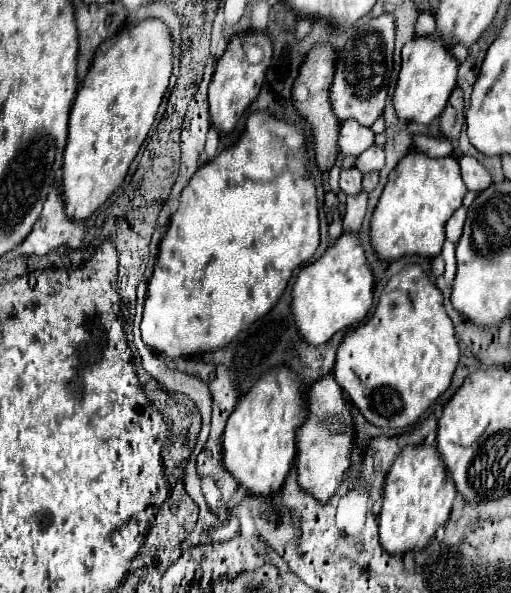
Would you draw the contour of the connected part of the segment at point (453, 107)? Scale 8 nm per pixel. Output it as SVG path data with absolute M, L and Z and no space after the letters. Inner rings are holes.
M455 88L441 114L441 132L447 138L459 138L461 128L463 128L463 92L461 88Z

